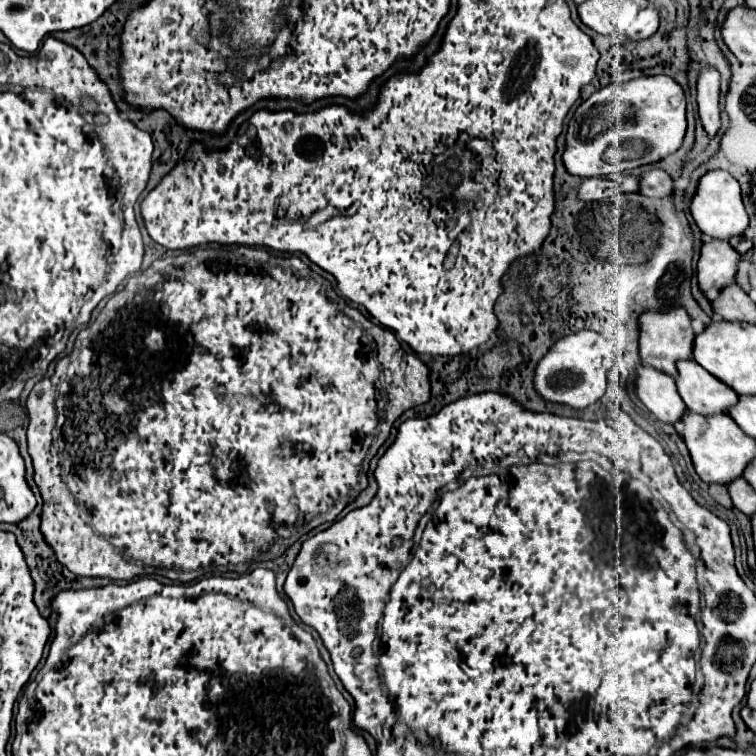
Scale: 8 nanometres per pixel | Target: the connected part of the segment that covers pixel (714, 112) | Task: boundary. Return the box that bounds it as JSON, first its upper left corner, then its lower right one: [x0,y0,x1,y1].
[696,65,720,137]

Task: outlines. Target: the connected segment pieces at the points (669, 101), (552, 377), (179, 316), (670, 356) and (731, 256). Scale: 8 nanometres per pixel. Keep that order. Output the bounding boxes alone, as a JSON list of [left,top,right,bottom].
[[562,75,686,177],[534,331,614,409],[26,245,430,583],[638,309,694,377],[696,241,738,295]]

